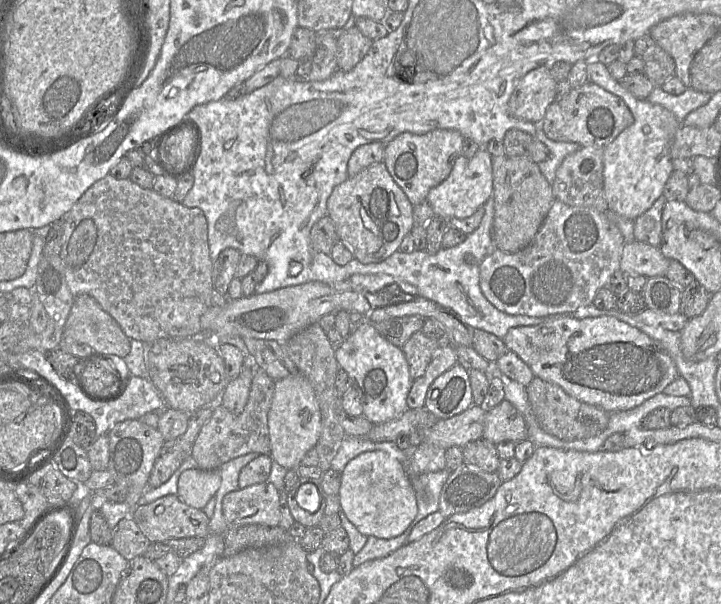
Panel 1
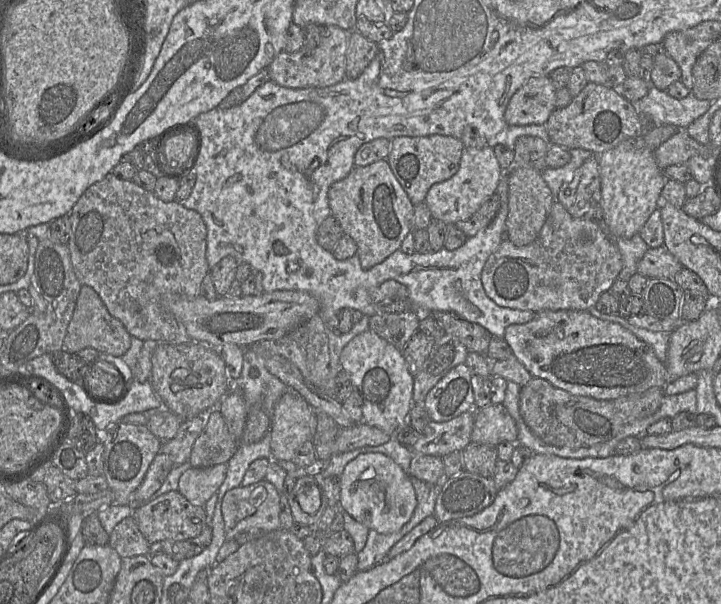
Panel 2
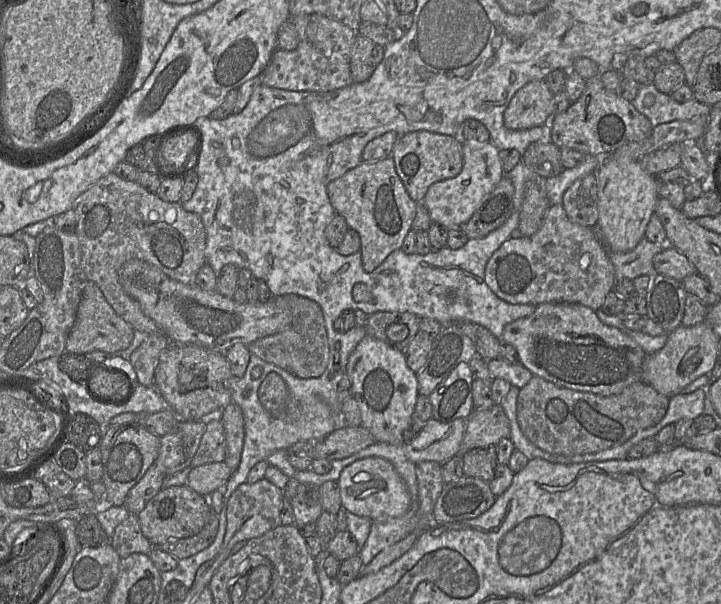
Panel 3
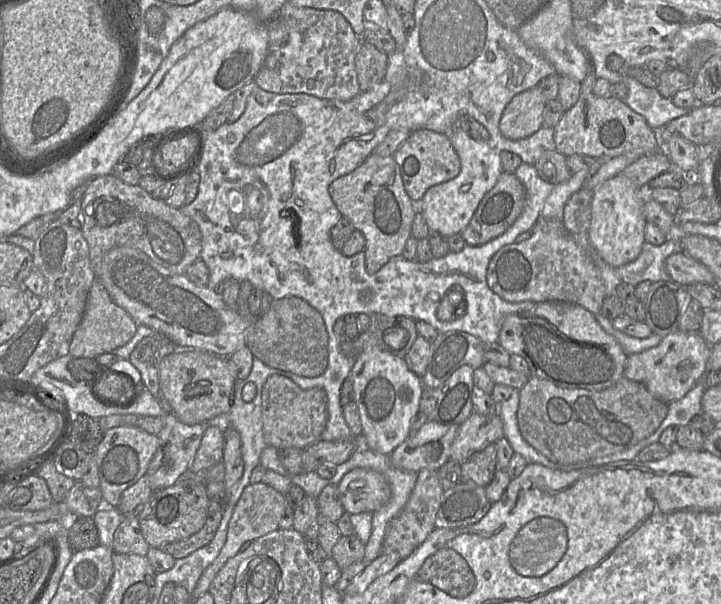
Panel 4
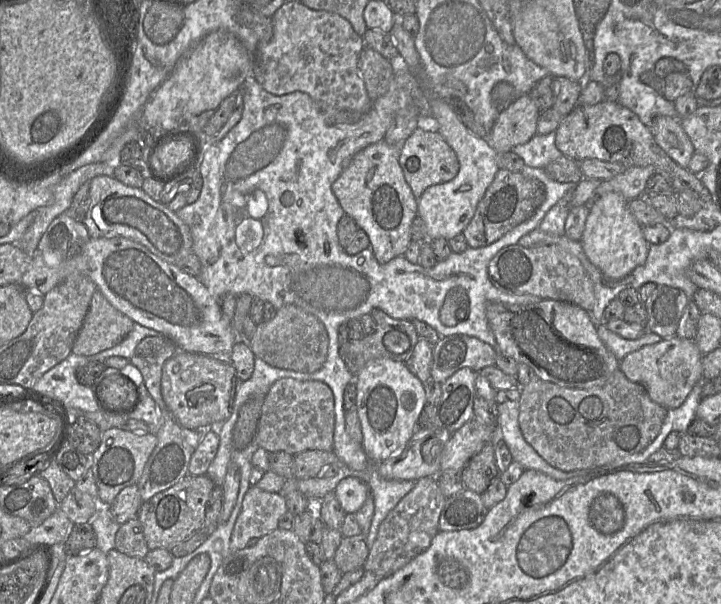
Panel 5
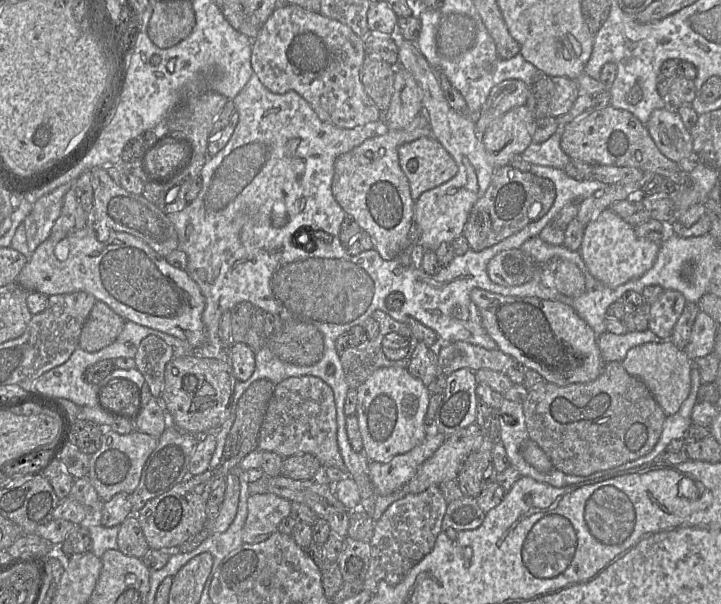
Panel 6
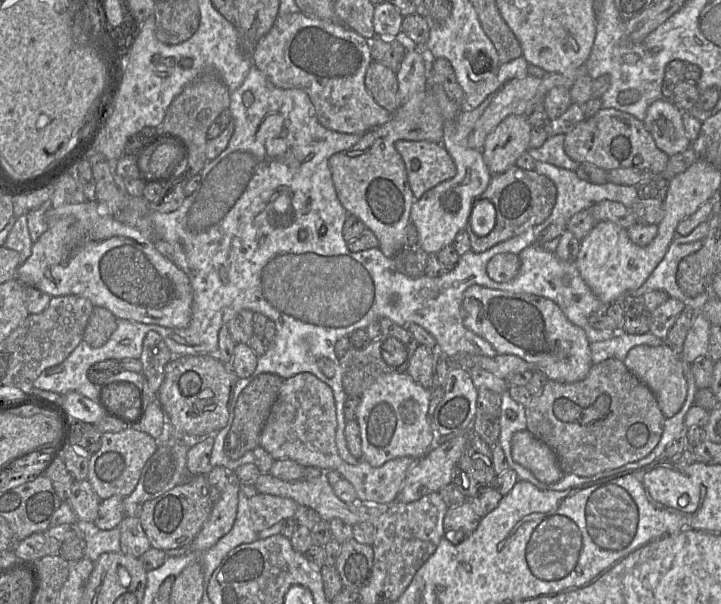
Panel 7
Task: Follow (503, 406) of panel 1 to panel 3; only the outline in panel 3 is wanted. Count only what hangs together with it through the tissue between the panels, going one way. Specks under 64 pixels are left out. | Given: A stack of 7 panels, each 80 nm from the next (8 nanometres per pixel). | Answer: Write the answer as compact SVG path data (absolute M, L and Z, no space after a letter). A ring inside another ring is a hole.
M499 405L475 410L468 418L461 444L461 454L474 449L496 446L501 439L510 438L510 422Z

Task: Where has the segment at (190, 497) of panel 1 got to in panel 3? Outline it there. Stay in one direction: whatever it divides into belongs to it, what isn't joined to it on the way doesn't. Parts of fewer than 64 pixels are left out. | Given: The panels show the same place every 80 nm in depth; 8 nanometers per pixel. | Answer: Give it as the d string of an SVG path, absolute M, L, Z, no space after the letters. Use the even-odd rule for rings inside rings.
M224 461L207 463L191 469L186 485L196 493L209 497L219 488L224 488L231 475Z

